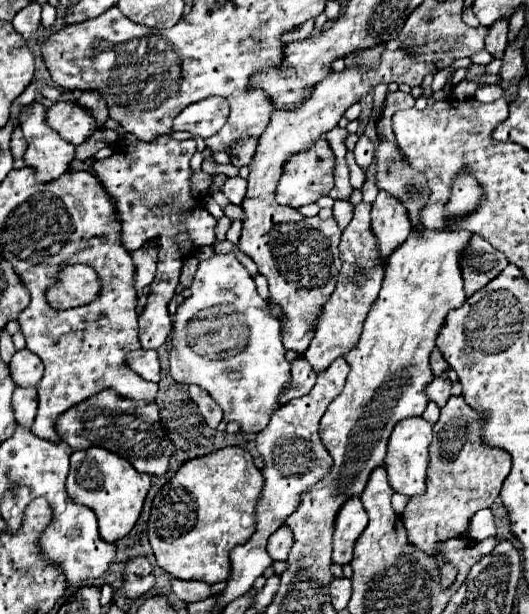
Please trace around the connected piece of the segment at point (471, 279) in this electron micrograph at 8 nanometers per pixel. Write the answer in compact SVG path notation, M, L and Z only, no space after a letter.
M472 236L464 254L460 254L460 272L464 278L464 292L472 296L476 290L484 288L500 270L508 266L506 256L488 244L480 236Z

